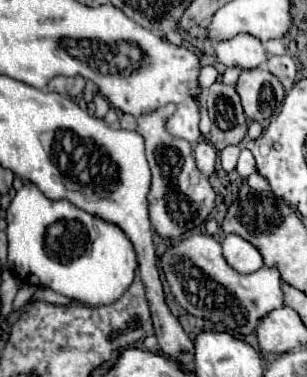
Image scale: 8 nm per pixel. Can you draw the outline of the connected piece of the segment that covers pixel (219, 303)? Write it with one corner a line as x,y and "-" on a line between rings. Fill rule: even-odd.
191,235
187,239
183,239
181,243
173,245
171,249
165,251
165,255
161,257
161,269
169,281
169,287
175,295
175,299
179,301
179,305
193,315
199,317
207,317
215,323
223,323
225,329
237,337
245,337
247,333
253,333
259,319
265,317
269,311
277,309
283,305
283,291
281,291
281,275
275,267
261,267
259,271
251,273
251,275
243,275
237,273
229,267
229,263
223,259
221,253
221,243
211,237
211,235
-
173,261
189,261
191,265
195,265
199,271
203,271
209,281
213,283
211,295
199,297
199,303
191,303
187,297
187,289
183,285
181,273
177,271
177,265

